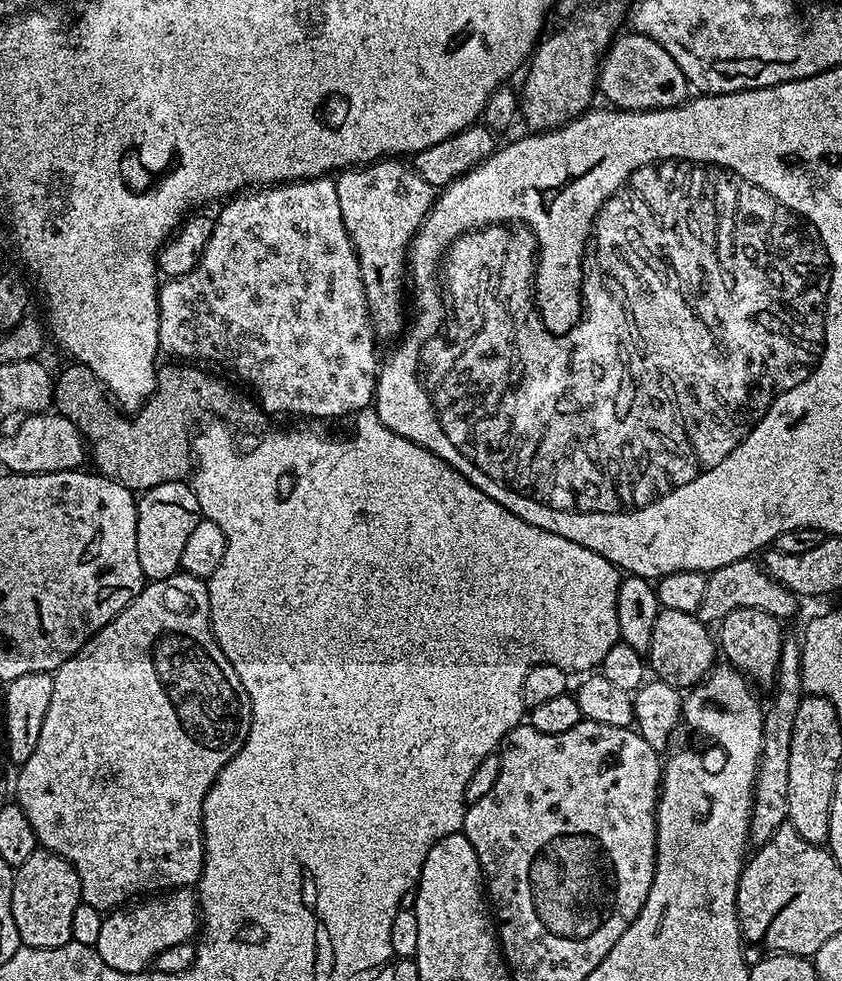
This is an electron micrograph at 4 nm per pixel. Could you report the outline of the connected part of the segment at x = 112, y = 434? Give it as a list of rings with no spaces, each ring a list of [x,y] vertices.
[[[188,362],[168,363],[172,364],[159,365],[156,391],[135,409],[134,415],[124,414],[128,416],[120,416],[121,409],[115,403],[108,404],[105,389],[84,364],[69,363],[69,368],[62,369],[60,376],[58,372],[54,380],[55,399],[64,403],[63,415],[70,417],[84,433],[90,460],[96,463],[95,471],[126,486],[133,494],[148,492],[154,486],[162,486],[162,482],[184,480],[193,471],[190,433],[197,427],[196,419],[204,408],[216,415],[213,417],[228,422],[252,408],[251,399],[243,400],[226,381],[203,372],[203,367]]]

